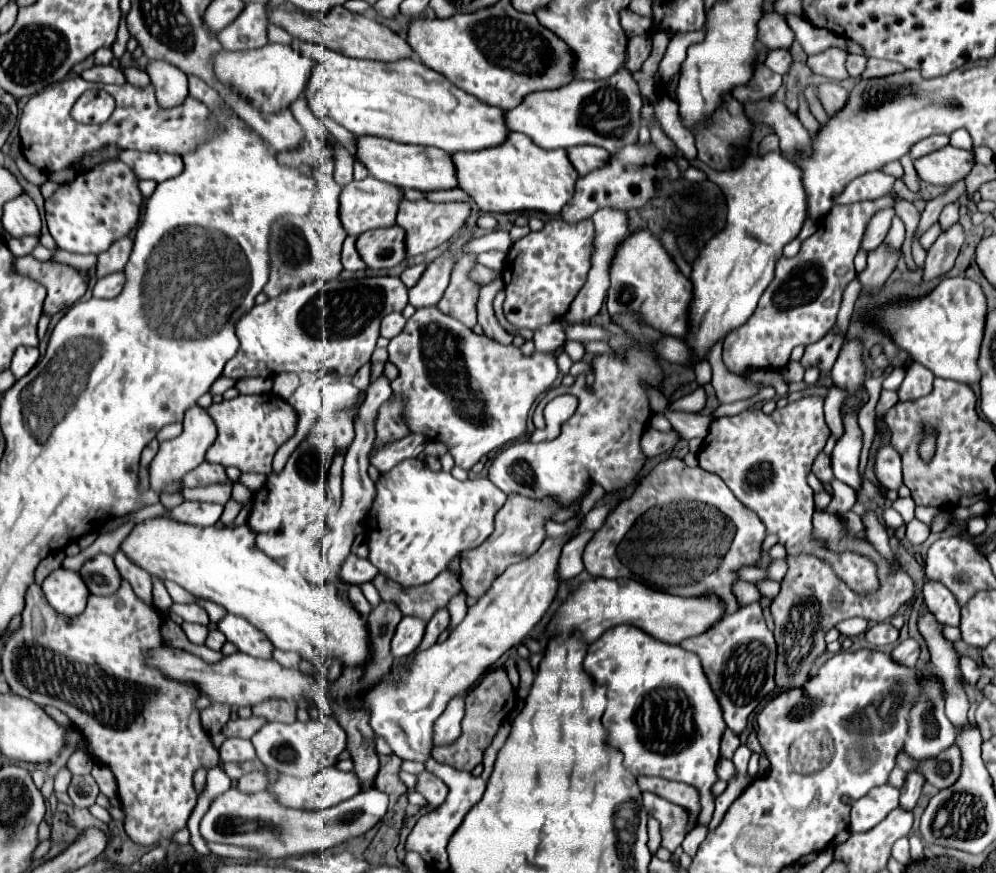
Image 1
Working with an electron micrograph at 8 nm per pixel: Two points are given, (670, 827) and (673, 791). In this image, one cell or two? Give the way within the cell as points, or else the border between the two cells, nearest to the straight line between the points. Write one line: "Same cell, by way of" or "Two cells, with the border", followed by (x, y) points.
Two cells, with the border (642, 791), (656, 794), (684, 808), (684, 811), (688, 813), (686, 833)

